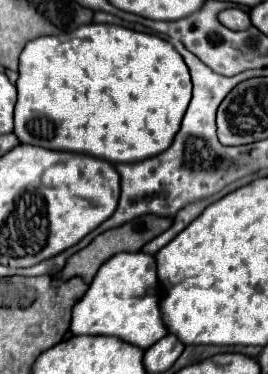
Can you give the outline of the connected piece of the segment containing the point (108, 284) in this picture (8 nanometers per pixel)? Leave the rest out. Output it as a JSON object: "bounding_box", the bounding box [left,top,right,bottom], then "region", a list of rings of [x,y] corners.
{"bounding_box":[71,252,167,350],"region":[[[121,252],[109,258],[97,272],[87,294],[75,304],[71,318],[71,332],[117,336],[143,350],[167,336],[167,328],[159,310],[161,286],[157,278],[155,256],[145,252]]]}

